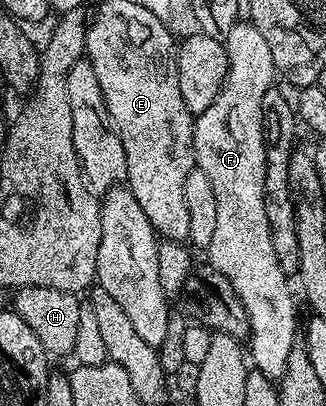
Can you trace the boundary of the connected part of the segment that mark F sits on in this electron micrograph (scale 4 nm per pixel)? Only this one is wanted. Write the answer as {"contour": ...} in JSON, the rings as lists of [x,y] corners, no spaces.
{"contour":[[[239,20],[232,31],[228,31],[224,44],[228,55],[228,75],[224,79],[220,95],[212,99],[212,107],[208,107],[208,111],[194,117],[194,160],[197,168],[208,175],[212,182],[212,191],[216,191],[216,231],[212,234],[208,263],[213,269],[220,271],[220,275],[224,275],[228,283],[232,283],[232,291],[240,295],[240,303],[244,303],[244,311],[248,311],[248,353],[252,358],[253,368],[259,369],[265,377],[281,379],[285,375],[285,367],[288,366],[288,355],[296,346],[294,331],[298,311],[294,307],[294,297],[290,294],[291,278],[276,260],[272,235],[268,231],[268,215],[264,215],[266,141],[262,137],[262,104],[264,91],[275,84],[276,70],[268,42],[249,20]]]}

